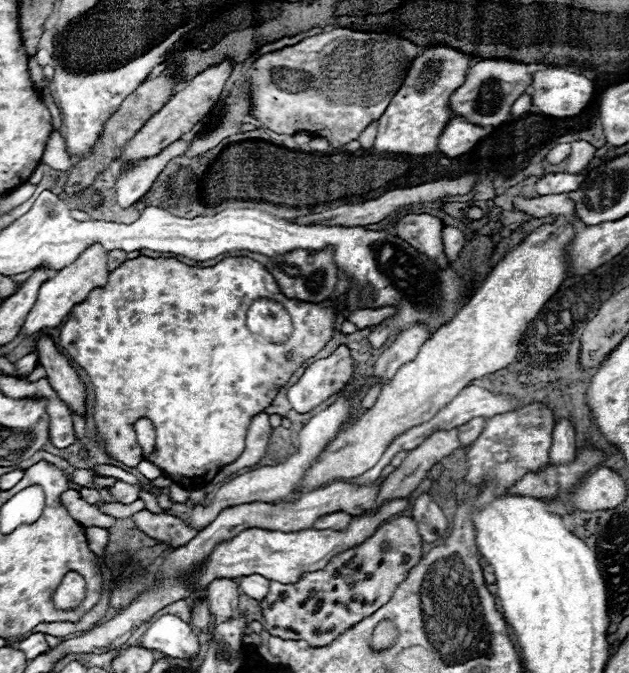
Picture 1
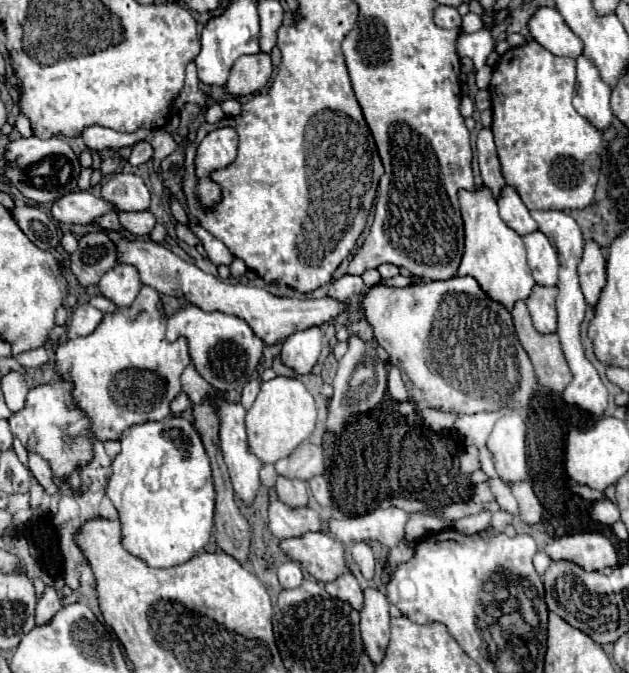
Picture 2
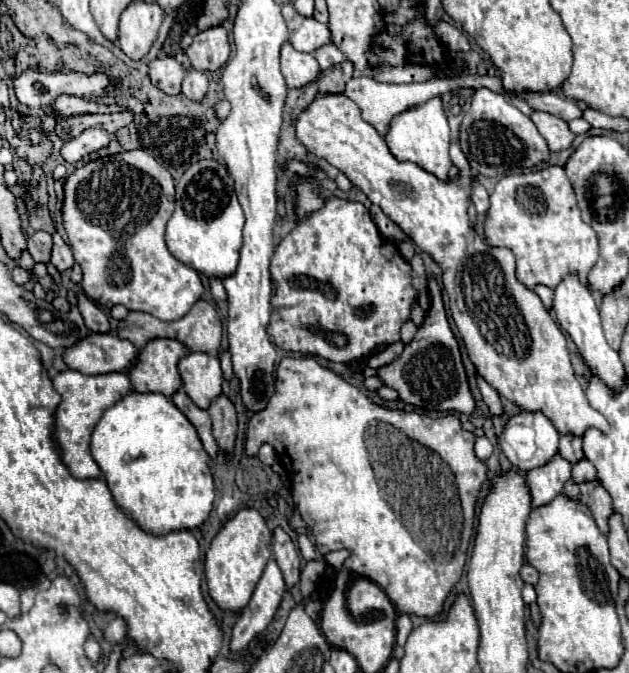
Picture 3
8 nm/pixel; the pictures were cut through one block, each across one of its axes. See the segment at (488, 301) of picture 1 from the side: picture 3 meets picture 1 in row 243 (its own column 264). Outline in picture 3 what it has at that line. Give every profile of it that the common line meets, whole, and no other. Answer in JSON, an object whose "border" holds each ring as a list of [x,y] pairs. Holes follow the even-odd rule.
{"border":[[[244,508],[232,520],[228,520],[222,530],[214,536],[210,550],[206,552],[206,582],[208,594],[216,602],[216,606],[224,612],[236,612],[248,604],[268,560],[270,560],[270,542],[272,534],[258,514],[258,510]]]}

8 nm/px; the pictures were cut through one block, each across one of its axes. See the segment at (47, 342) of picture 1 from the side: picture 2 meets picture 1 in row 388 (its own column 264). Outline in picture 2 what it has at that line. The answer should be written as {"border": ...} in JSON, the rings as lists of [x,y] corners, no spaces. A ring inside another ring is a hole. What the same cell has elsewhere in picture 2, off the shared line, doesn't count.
{"border":[[[264,52],[256,56],[242,56],[236,60],[230,72],[230,80],[226,82],[224,90],[234,98],[254,94],[268,84],[272,70],[274,66],[270,62],[270,56]]]}

